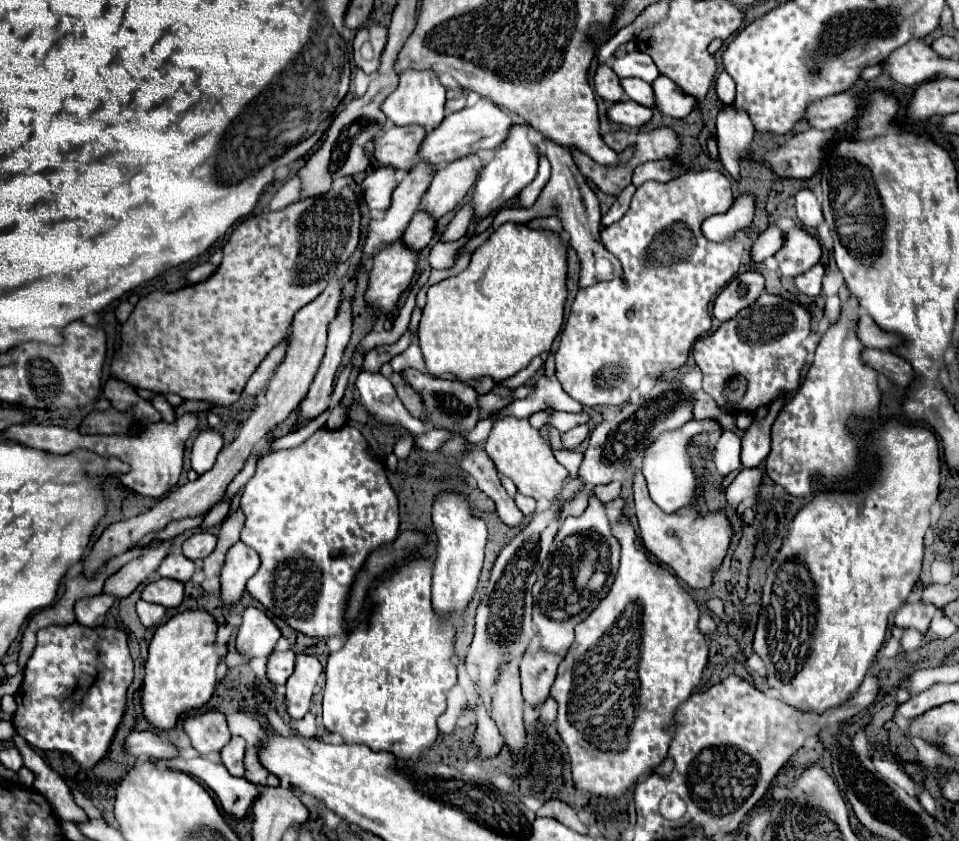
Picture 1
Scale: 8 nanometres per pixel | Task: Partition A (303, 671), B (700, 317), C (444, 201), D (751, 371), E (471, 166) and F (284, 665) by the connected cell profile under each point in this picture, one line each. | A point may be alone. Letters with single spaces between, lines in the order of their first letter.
A
B
C E
D
F

